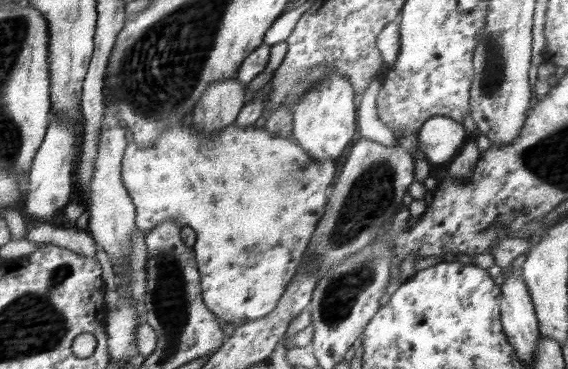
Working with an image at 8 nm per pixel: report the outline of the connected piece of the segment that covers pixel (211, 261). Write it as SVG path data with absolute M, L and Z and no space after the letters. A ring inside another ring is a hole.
M182 123L174 126L174 131L164 132L153 144L140 149L134 142L127 142L127 146L121 163L121 177L124 188L128 191L128 196L132 199L136 208L135 225L140 230L151 231L154 227L162 225L166 220L176 220L180 227L190 227L196 233L196 242L193 245L195 260L201 277L201 290L203 303L223 324L232 323L236 326L245 324L247 321L254 321L260 317L268 316L280 303L285 289L292 283L293 277L297 275L297 269L303 261L304 252L310 243L310 238L316 230L316 225L320 222L320 217L324 213L326 205L326 189L330 187L334 175L336 175L336 165L334 160L328 158L318 160L311 157L308 150L291 137L278 137L265 128L259 129L255 126L241 127L230 124L224 131L220 131L214 137L204 139L206 135L200 133L192 126L185 127Z

